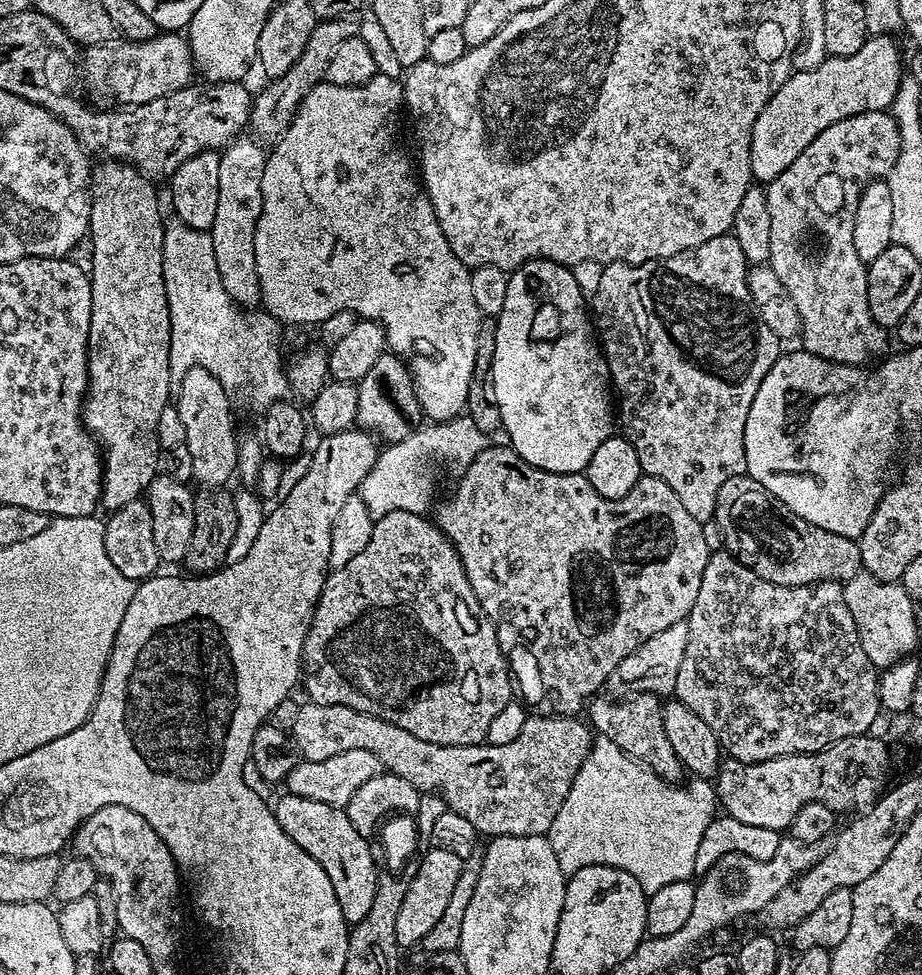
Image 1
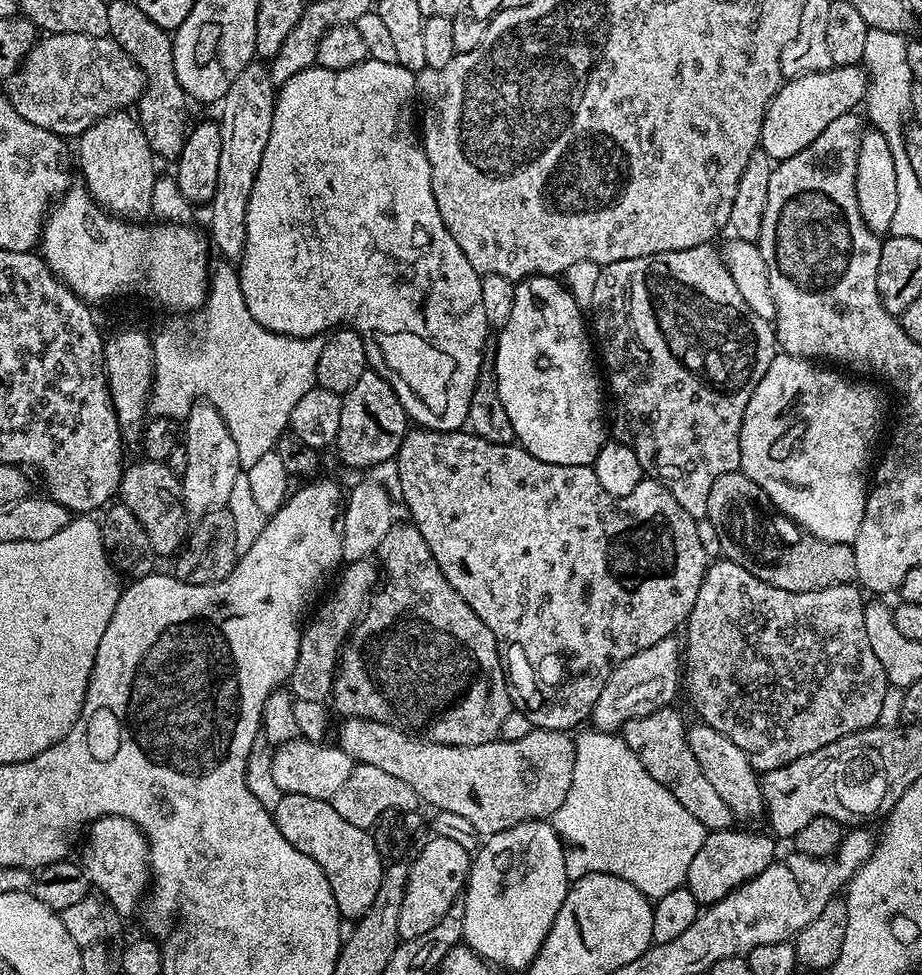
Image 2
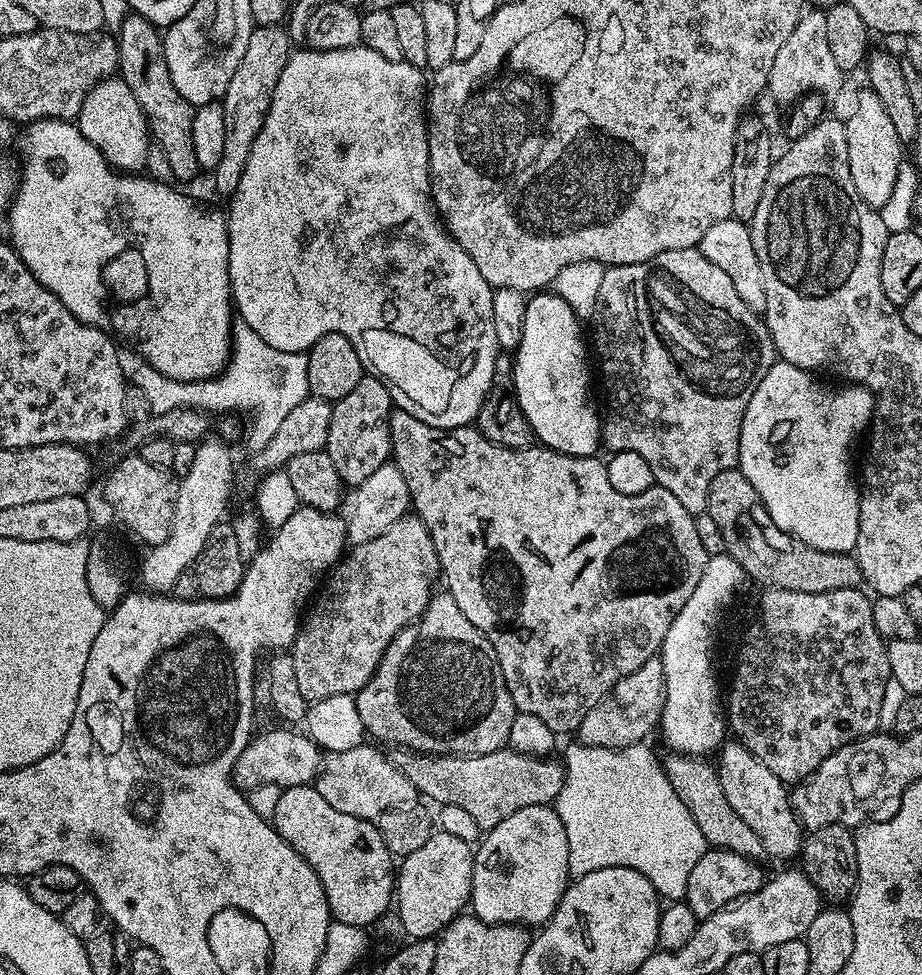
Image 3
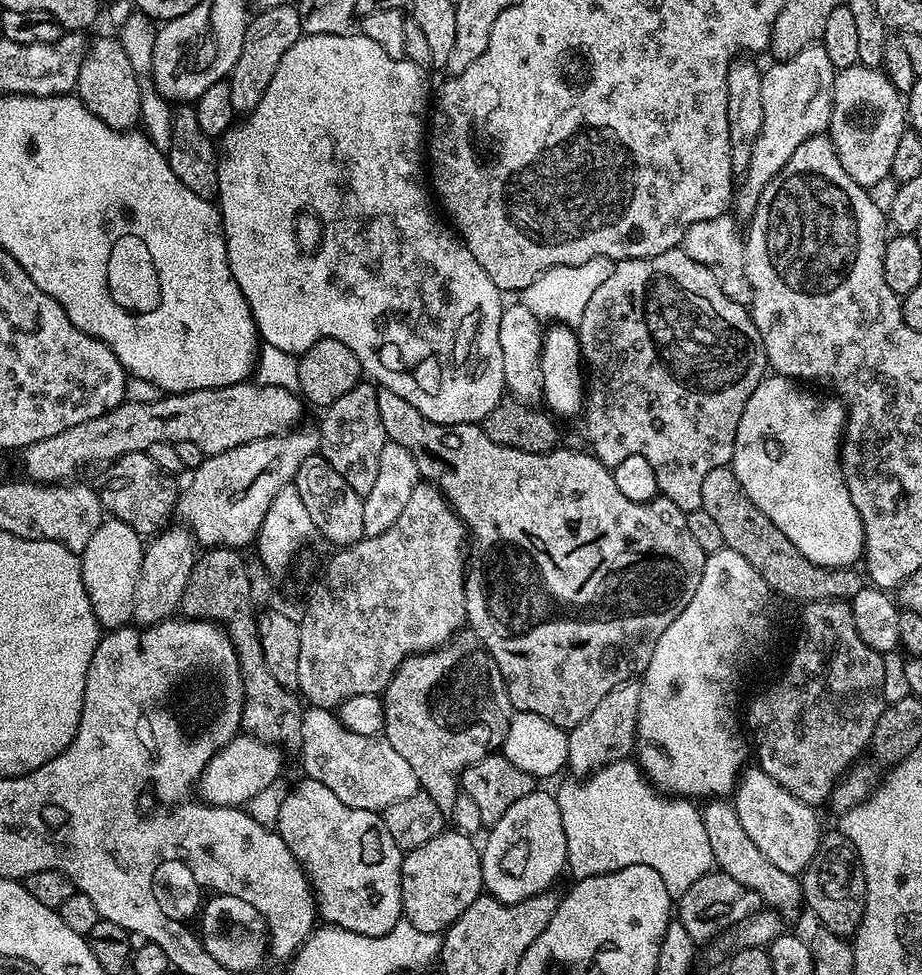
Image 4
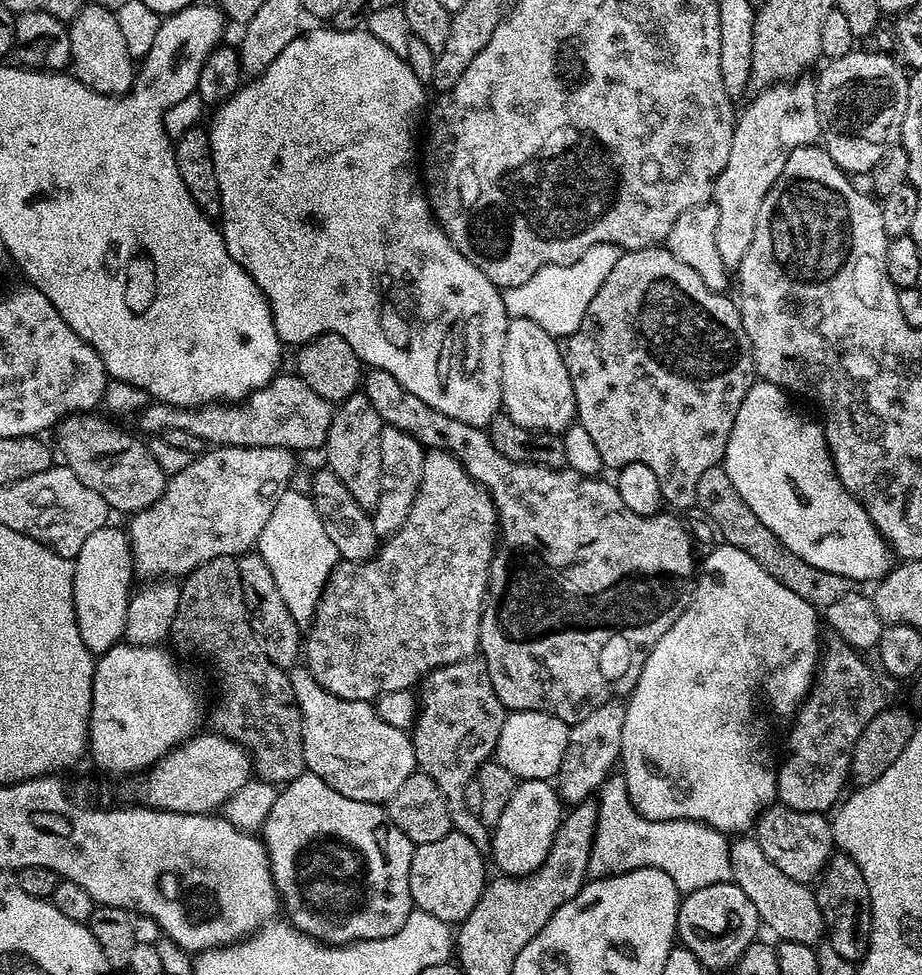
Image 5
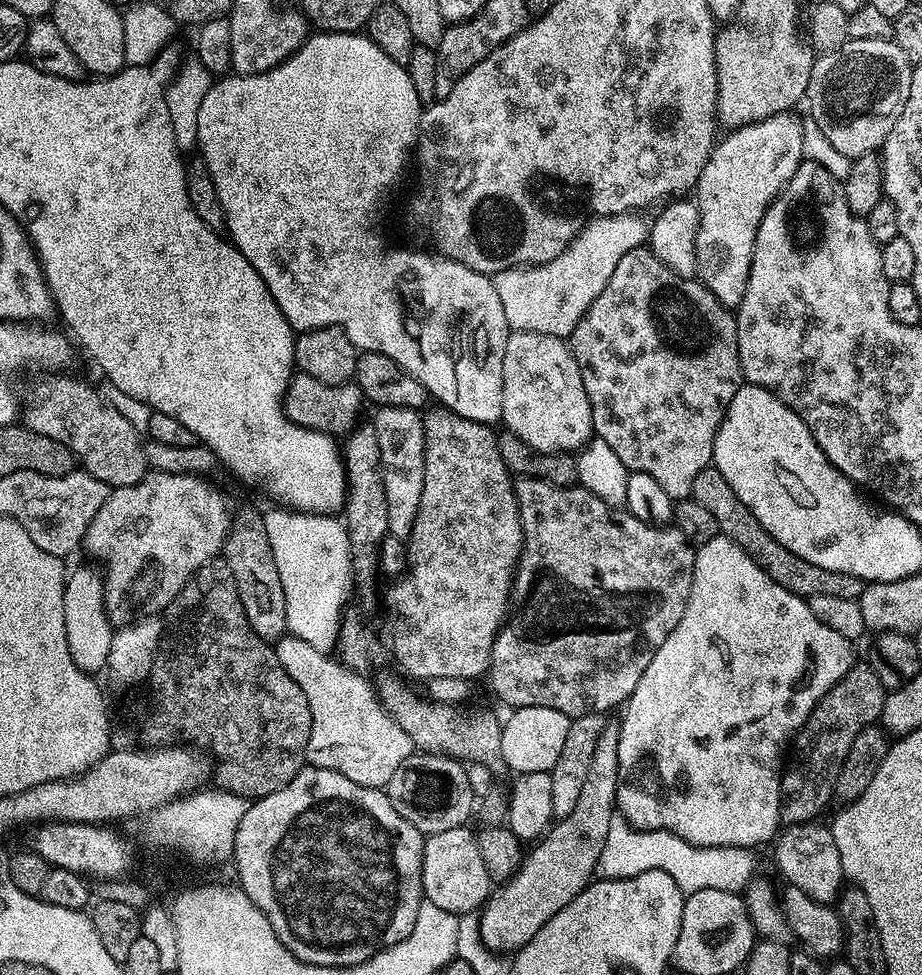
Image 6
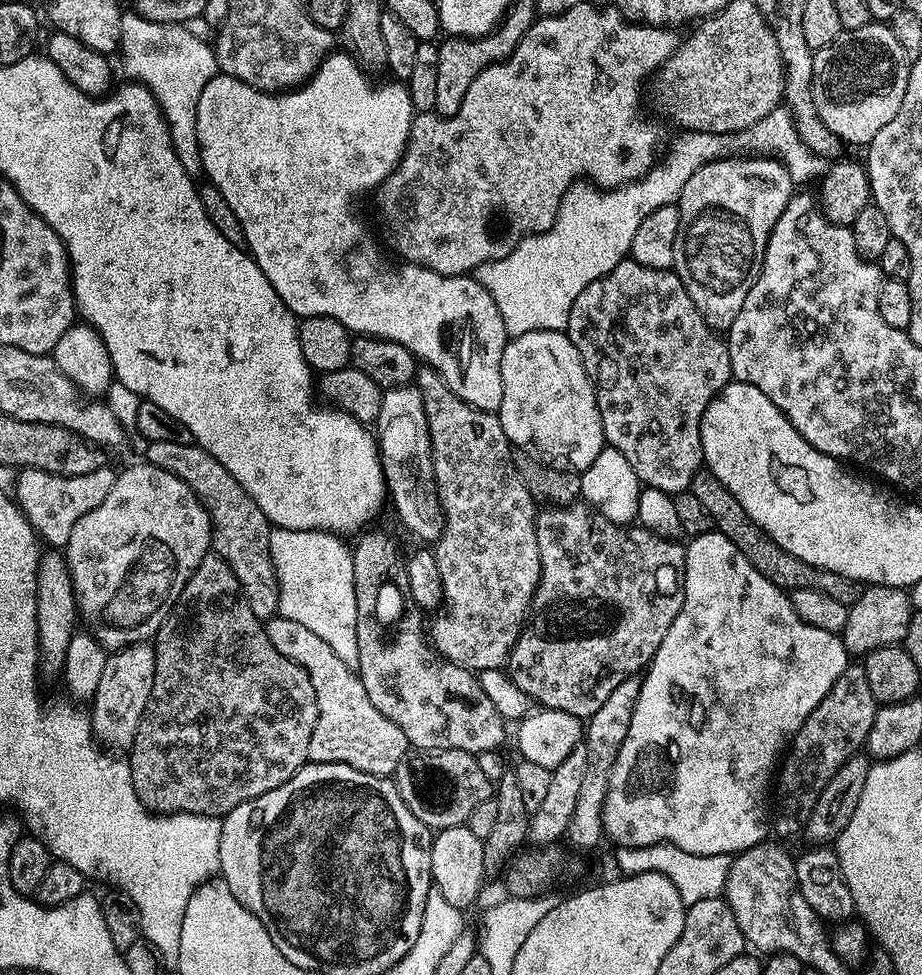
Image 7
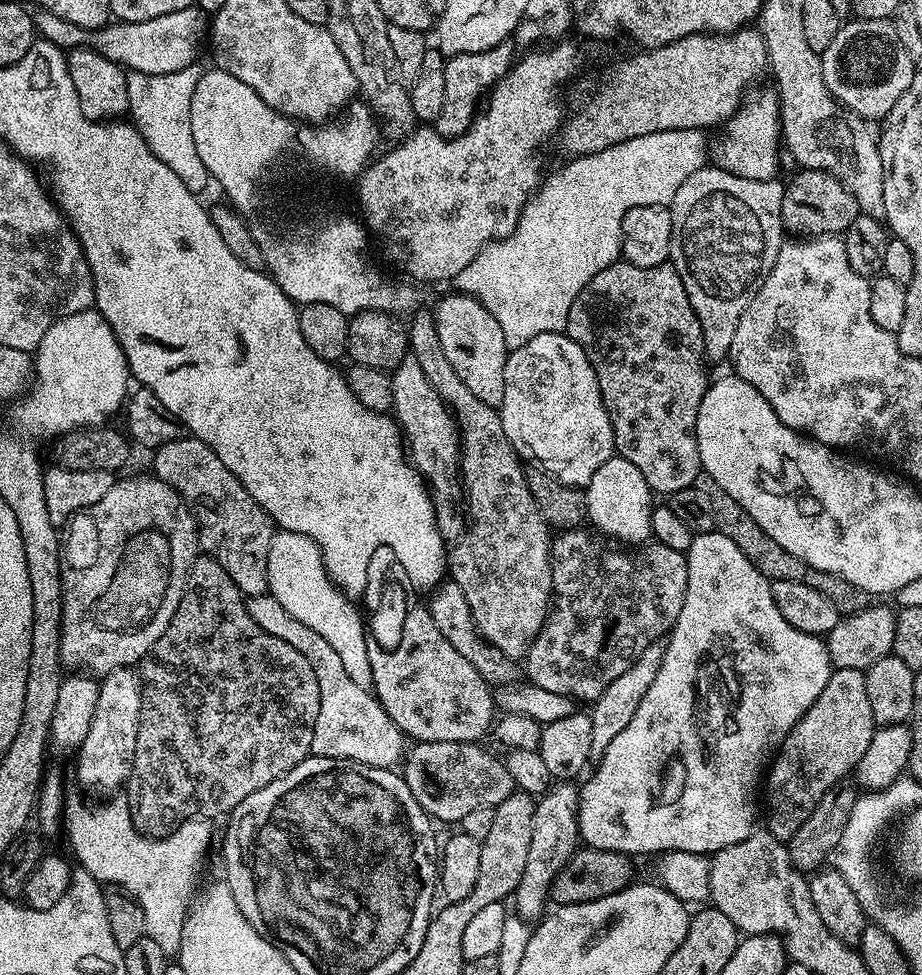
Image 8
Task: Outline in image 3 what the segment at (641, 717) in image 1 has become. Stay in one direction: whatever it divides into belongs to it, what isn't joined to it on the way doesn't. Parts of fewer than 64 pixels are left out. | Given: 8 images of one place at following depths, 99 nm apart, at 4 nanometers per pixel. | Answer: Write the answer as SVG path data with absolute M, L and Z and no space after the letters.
M668 754L663 757L664 773L670 778L670 786L674 786L674 794L682 798L682 806L694 814L694 822L698 822L698 830L702 830L702 838L713 848L729 848L734 854L742 854L757 862L765 859L766 853L762 846L762 838L734 814L734 806L726 802L726 794L722 794L722 782L719 771L708 765L707 759L699 756Z

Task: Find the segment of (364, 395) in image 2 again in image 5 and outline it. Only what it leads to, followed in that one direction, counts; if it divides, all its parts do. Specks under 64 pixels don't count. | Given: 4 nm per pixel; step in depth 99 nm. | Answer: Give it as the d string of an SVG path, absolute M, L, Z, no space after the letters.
M357 394L339 401L338 407L332 413L330 430L322 449L323 455L328 455L326 467L333 471L341 480L342 485L350 490L354 501L367 510L375 508L378 494L382 490L382 430L386 427L382 418L378 418L378 410L370 406L370 398Z

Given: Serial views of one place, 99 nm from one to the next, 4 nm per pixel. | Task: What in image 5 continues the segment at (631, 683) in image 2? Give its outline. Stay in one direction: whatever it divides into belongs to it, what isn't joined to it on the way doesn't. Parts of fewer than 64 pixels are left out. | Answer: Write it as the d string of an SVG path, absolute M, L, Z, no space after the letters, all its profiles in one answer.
M620 702L603 704L598 706L598 710L594 710L594 714L586 714L586 718L569 727L566 758L562 758L558 777L558 791L565 805L578 805L599 793L601 786L615 769L612 767L617 767L622 746L622 726L626 722L624 710L625 705Z

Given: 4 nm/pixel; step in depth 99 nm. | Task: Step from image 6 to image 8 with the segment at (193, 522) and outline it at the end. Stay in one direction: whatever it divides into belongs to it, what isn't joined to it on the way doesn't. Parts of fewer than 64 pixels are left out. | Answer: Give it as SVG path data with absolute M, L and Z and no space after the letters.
M155 474L148 476L132 476L129 480L117 479L106 494L106 498L98 498L94 506L77 512L66 525L68 540L62 544L63 572L62 584L62 618L61 618L61 662L68 670L75 670L80 674L91 674L96 678L108 676L119 668L132 668L139 665L148 652L166 634L166 626L170 626L170 618L174 618L174 610L178 610L178 602L184 593L188 581L188 572L198 555L198 529L196 520L192 516L187 504L180 499L178 493L166 482L162 482Z

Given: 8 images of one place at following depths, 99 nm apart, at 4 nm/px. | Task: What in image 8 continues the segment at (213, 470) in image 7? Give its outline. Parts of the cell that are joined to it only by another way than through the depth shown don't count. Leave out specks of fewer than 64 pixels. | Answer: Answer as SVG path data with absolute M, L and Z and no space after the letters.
M186 434L174 442L166 442L160 448L155 449L153 456L156 457L152 460L151 471L159 480L166 482L175 490L180 499L192 511L196 527L199 529L199 547L207 555L213 556L222 566L222 570L226 570L226 574L230 574L230 578L234 578L238 590L244 597L265 595L268 592L266 562L270 554L274 525L272 519L262 510L262 506L258 506L258 502L254 502L254 498L250 498L246 486L242 486L242 482L238 478L234 478L234 474L230 474L230 470L226 470L226 462L222 462L222 458L218 458L218 454L214 454L214 450L210 450L210 446L206 446L206 442L202 442L191 434Z

